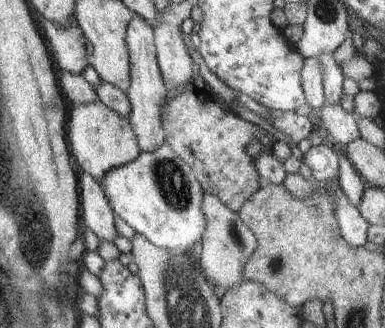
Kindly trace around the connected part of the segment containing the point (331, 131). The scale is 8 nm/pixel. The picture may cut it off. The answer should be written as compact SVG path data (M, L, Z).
M325 103L320 113L316 121L321 127L320 131L330 143L347 145L360 137L357 117L345 111L341 105L332 106Z

